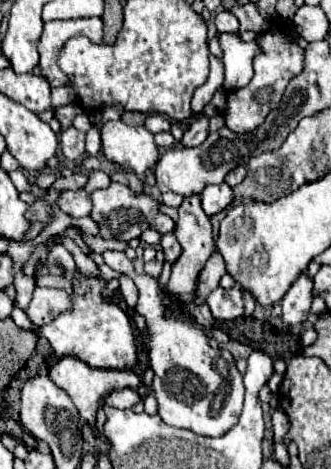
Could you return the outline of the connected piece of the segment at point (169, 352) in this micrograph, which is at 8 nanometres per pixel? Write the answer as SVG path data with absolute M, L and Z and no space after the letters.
M106 250L102 256L112 270L132 278L138 288L136 312L146 320L146 334L150 336L148 354L154 370L152 392L158 402L160 418L170 426L186 428L200 436L226 434L238 422L244 402L242 374L238 372L232 354L228 350L210 348L208 336L190 324L188 318L192 314L182 310L182 304L174 300L168 290L160 288L158 278L136 274L132 260L124 252Z

